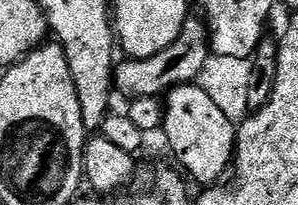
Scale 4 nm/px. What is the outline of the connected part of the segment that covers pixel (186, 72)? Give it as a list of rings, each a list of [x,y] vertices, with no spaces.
[[[190,16],[185,19],[179,36],[163,52],[155,52],[150,58],[129,58],[118,61],[115,66],[115,86],[134,99],[141,97],[156,98],[164,96],[176,86],[187,86],[196,83],[197,77],[211,55],[209,45],[209,27],[200,17]]]

